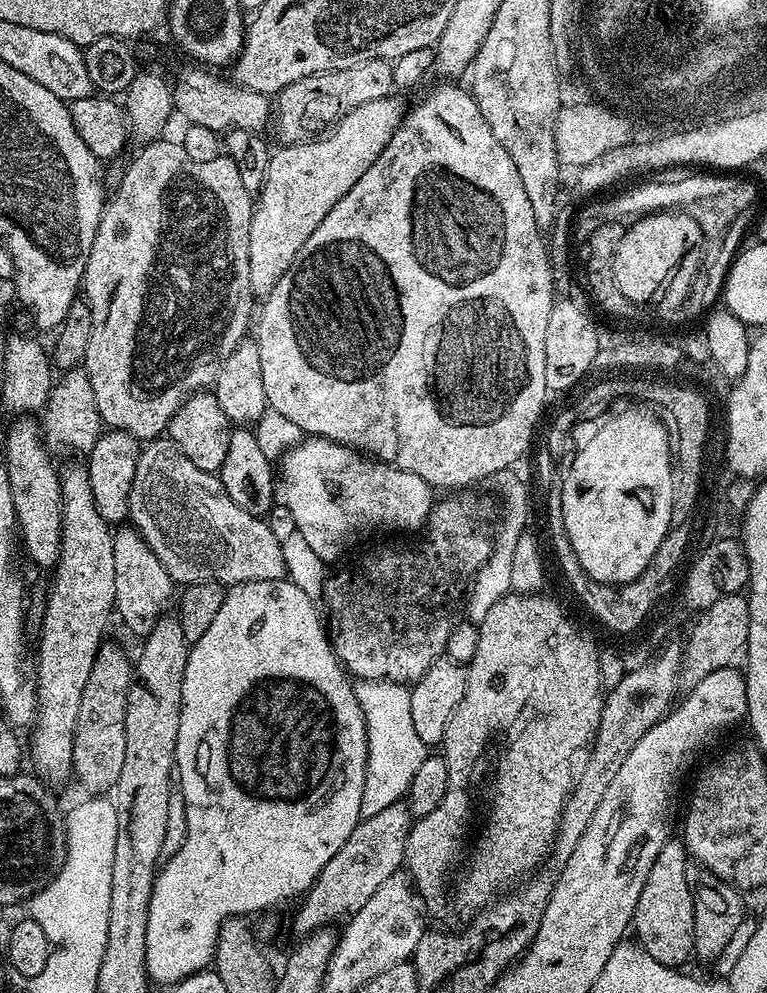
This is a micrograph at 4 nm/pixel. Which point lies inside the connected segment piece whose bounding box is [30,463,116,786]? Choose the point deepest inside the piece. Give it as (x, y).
(76, 613)

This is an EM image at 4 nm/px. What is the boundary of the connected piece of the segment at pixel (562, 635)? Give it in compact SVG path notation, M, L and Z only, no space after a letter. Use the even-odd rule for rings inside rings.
M509 594L504 596L491 607L490 611L486 613L485 620L478 625L480 629L478 650L474 650L474 658L466 666L468 670L466 694L462 694L462 702L458 702L454 714L450 714L450 722L446 722L444 731L442 755L446 762L446 774L448 775L446 798L442 798L442 802L438 802L438 806L434 806L434 810L430 810L430 814L419 817L413 823L412 829L408 831L403 867L410 877L413 889L418 893L427 915L431 919L433 916L434 919L441 920L444 923L441 925L448 930L471 924L497 897L507 893L513 886L519 885L525 877L539 869L536 867L543 860L549 859L550 849L556 843L556 832L560 828L560 815L564 812L564 804L568 801L568 794L574 787L572 759L580 751L583 753L596 738L598 722L604 705L604 696L598 678L600 652L572 625L572 620L564 613L563 606L558 601L551 600L550 597L544 595Z

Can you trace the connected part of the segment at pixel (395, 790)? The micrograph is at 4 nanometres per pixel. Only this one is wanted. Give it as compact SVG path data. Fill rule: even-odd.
M362 680L354 689L366 722L368 739L366 786L362 786L360 811L361 817L365 817L381 813L386 806L401 803L408 795L415 772L421 768L430 752L414 730L410 715L410 691L405 685L389 680Z

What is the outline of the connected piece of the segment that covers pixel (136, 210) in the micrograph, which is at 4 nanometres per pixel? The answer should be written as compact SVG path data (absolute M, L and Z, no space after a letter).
M161 138L145 143L144 148L132 161L128 164L128 169L124 172L124 177L120 180L120 185L116 188L116 193L111 193L110 199L105 203L104 213L100 215L100 221L98 222L98 234L94 234L94 246L90 246L90 258L86 258L86 270L84 271L84 278L82 281L82 296L87 301L90 315L91 315L91 331L90 331L90 342L87 343L85 356L83 359L82 367L84 373L90 378L90 387L94 390L94 402L98 404L98 414L100 415L101 421L109 429L125 432L131 436L136 437L141 442L151 442L161 435L167 429L170 418L180 407L184 404L184 401L189 396L196 395L201 390L208 390L215 385L216 375L218 370L222 366L222 362L226 362L226 358L230 358L232 351L239 346L241 340L245 339L247 330L250 328L250 321L254 316L254 308L252 312L252 300L254 301L254 293L250 286L250 218L252 217L252 210L254 207L254 196L246 190L246 186L242 186L242 177L238 175L238 166L234 166L234 162L227 155L221 155L220 159L214 162L193 162L189 160L186 150L184 149L183 143L177 142L176 144L169 138Z

